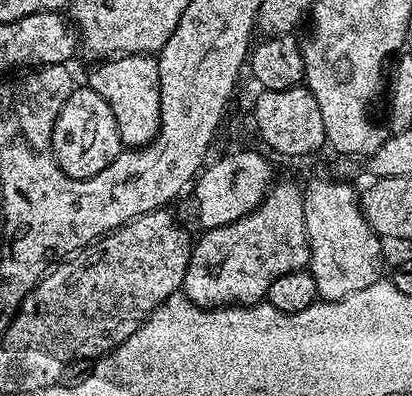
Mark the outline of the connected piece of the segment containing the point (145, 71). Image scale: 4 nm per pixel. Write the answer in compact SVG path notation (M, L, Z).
M122 54L98 61L94 66L97 67L89 74L88 89L107 100L107 108L111 108L111 116L115 116L115 124L119 128L122 147L148 146L161 131L159 64L156 57L152 54Z

